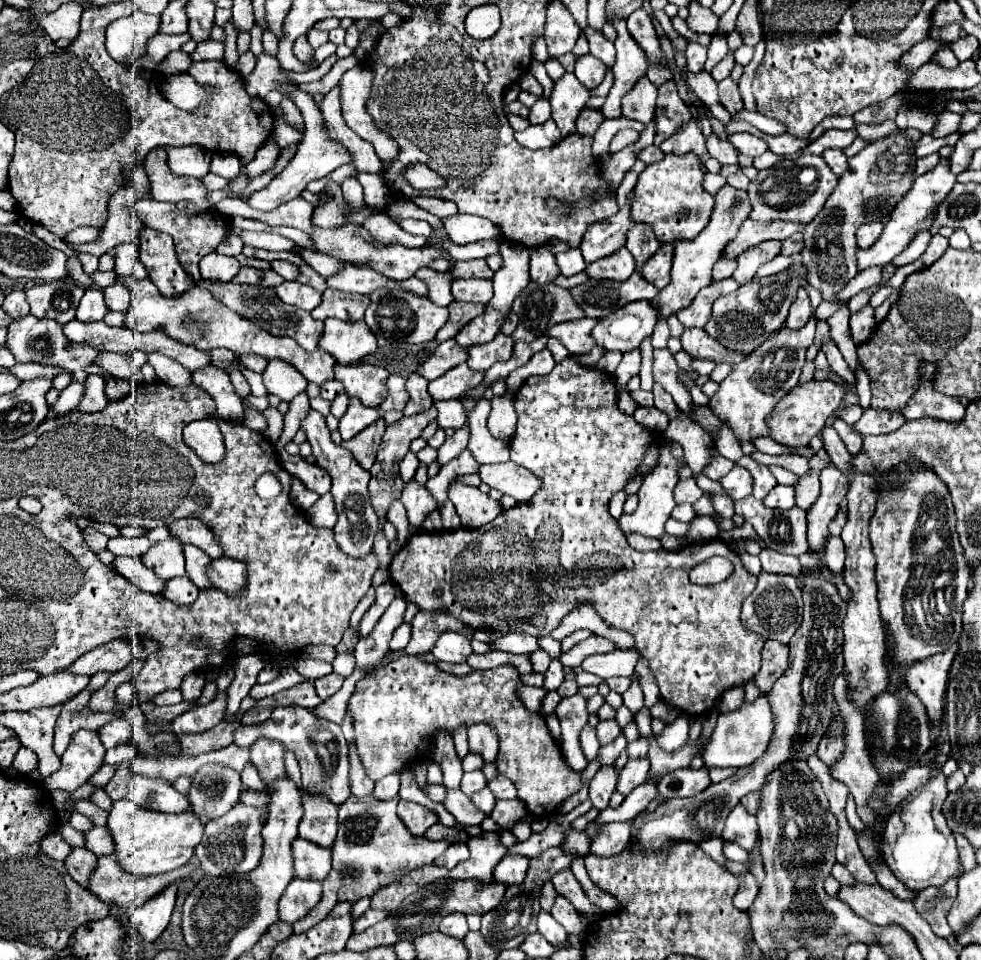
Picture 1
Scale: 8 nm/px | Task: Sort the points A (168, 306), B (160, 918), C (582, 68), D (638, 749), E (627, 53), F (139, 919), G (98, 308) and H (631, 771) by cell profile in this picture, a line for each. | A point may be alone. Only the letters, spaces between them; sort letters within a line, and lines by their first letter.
A
B F
C
D
E
G
H

